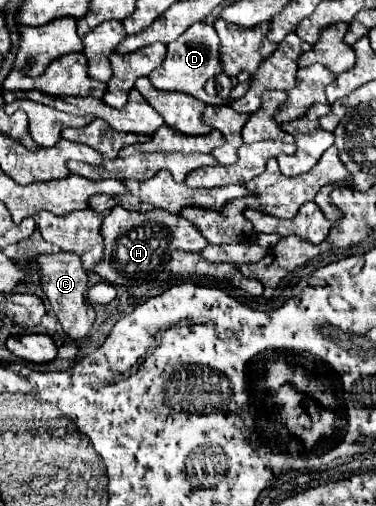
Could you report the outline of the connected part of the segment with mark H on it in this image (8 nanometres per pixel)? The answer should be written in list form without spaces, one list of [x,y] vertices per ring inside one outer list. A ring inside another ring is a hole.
[[[115,206],[111,214],[101,224],[101,234],[105,238],[105,258],[95,268],[95,272],[115,286],[135,286],[143,282],[155,280],[169,260],[169,252],[187,250],[201,252],[209,242],[199,234],[199,230],[183,220],[181,216],[167,214],[163,210],[153,210],[153,222],[147,224],[131,224],[133,214],[121,206]]]

